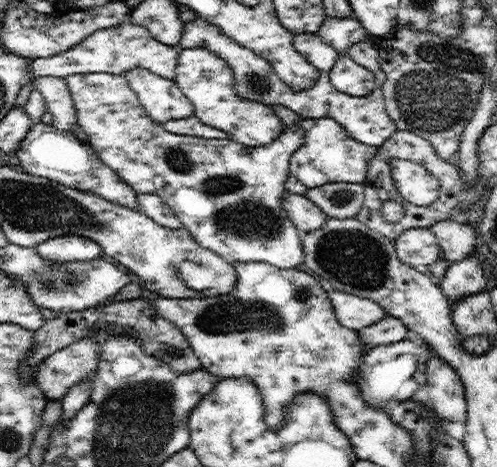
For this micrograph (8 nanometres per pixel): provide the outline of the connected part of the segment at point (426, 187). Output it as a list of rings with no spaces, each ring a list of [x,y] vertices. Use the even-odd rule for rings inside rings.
[[[396,157],[387,162],[392,169],[398,192],[404,199],[418,206],[437,202],[440,182],[425,166],[410,159]]]

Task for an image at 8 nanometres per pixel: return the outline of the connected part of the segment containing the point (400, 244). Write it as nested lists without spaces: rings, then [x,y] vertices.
[[[427,227],[405,230],[394,240],[394,248],[400,262],[410,264],[418,272],[428,272],[430,265],[442,257],[439,242]]]

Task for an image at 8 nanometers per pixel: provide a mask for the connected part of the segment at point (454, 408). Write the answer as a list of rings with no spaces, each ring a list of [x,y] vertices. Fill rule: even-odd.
[[[435,352],[427,356],[425,376],[429,405],[444,419],[466,423],[468,412],[464,384],[456,370],[440,359]]]

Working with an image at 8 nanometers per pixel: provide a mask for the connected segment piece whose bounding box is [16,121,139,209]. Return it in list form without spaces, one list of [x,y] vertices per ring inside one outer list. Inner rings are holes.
[[[42,121],[34,123],[30,132],[20,142],[16,155],[24,172],[32,176],[46,177],[78,190],[92,191],[106,200],[128,208],[139,208],[137,192],[120,179],[110,166],[106,166],[88,143],[68,130],[58,130],[53,124]]]

